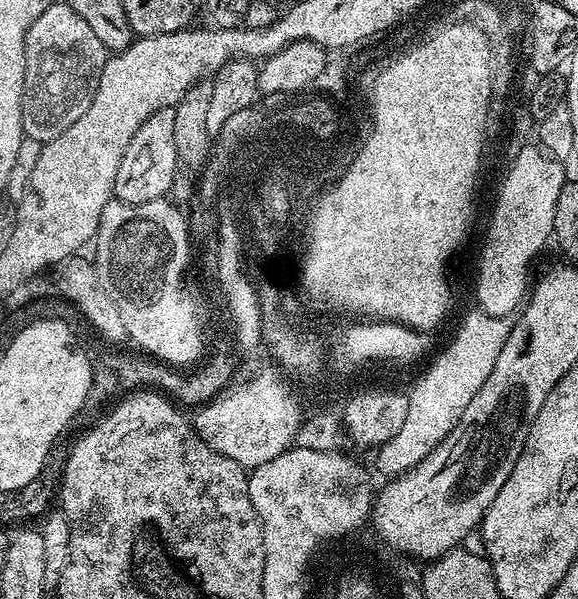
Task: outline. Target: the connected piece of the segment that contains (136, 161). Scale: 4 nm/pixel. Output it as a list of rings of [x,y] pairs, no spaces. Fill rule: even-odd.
[[[168,107],[159,109],[159,113],[151,113],[151,117],[147,117],[147,121],[139,125],[139,133],[131,137],[131,145],[127,145],[123,161],[119,165],[119,173],[115,177],[114,196],[124,203],[164,199],[169,195],[176,168],[175,110]]]

